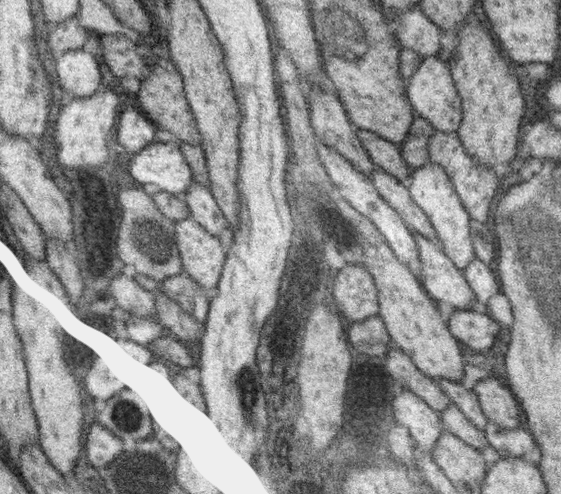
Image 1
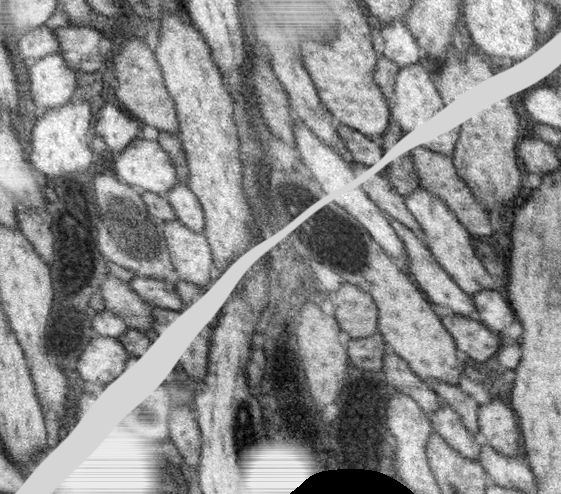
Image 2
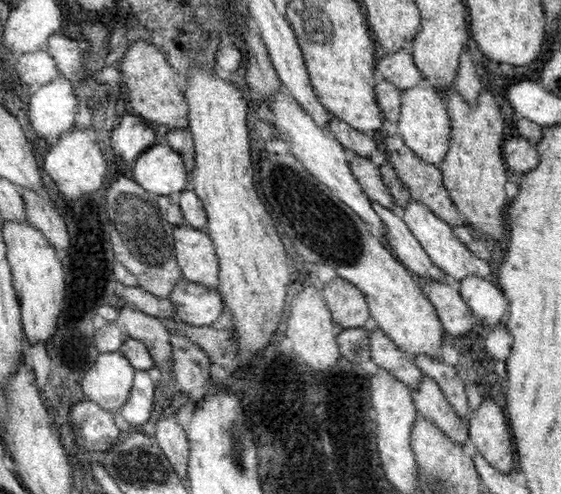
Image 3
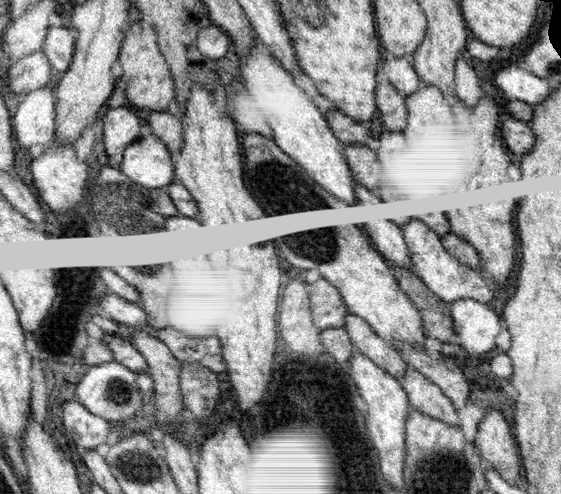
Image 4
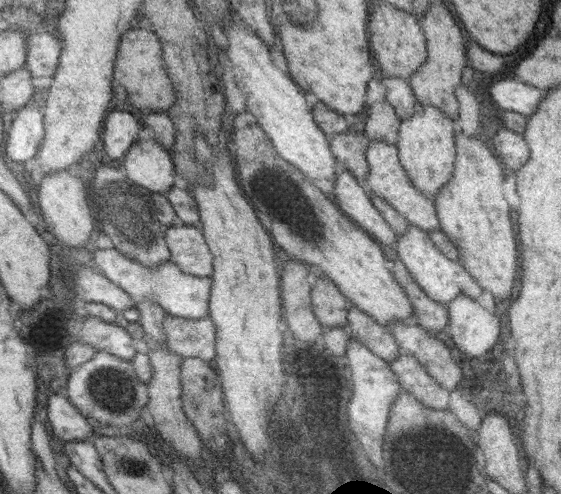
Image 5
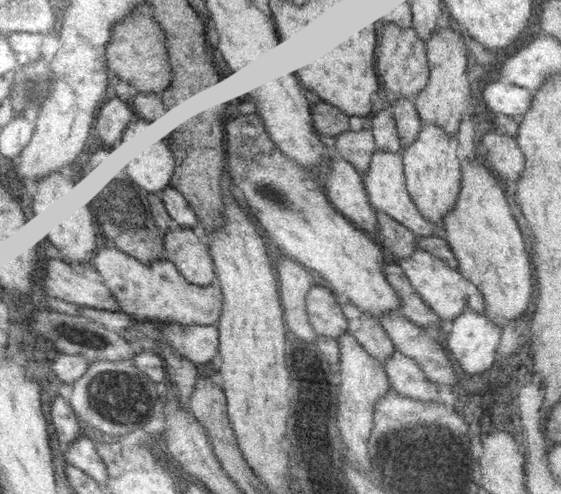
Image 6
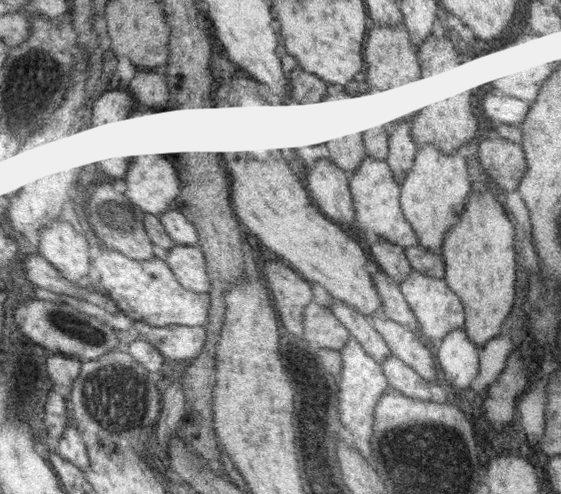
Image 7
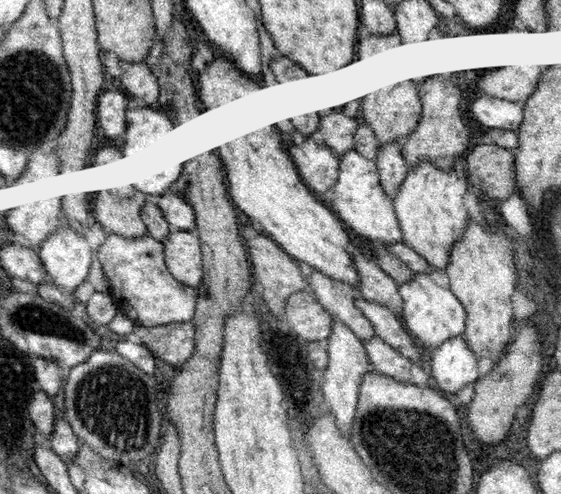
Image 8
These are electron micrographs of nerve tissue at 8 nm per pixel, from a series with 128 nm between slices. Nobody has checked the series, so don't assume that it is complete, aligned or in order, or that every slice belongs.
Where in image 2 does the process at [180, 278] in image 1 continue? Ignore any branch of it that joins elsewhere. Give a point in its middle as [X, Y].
[163, 294]

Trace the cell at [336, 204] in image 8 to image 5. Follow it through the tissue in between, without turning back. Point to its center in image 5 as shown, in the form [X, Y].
[387, 179]

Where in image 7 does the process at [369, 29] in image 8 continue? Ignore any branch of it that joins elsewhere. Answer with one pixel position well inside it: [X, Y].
[384, 8]

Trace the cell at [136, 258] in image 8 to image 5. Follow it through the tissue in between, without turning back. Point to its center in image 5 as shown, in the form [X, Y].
[188, 297]

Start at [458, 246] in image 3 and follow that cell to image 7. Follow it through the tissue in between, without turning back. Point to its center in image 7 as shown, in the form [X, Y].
[438, 310]

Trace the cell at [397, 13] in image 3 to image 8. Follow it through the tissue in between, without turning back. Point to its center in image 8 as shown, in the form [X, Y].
[392, 106]

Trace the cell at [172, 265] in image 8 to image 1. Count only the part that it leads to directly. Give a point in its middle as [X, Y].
[204, 259]

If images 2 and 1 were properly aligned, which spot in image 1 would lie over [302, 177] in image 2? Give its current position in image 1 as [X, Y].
[312, 172]

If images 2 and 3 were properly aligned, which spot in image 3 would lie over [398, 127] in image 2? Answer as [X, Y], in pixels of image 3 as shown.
[400, 134]

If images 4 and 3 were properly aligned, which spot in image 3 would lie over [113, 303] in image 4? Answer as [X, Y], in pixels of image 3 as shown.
[115, 289]

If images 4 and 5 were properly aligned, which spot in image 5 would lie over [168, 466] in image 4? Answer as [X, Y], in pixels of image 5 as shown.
[167, 465]

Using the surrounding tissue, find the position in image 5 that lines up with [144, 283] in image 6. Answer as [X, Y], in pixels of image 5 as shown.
[138, 274]

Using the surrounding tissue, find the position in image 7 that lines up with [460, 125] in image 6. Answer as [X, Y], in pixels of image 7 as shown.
[464, 130]

